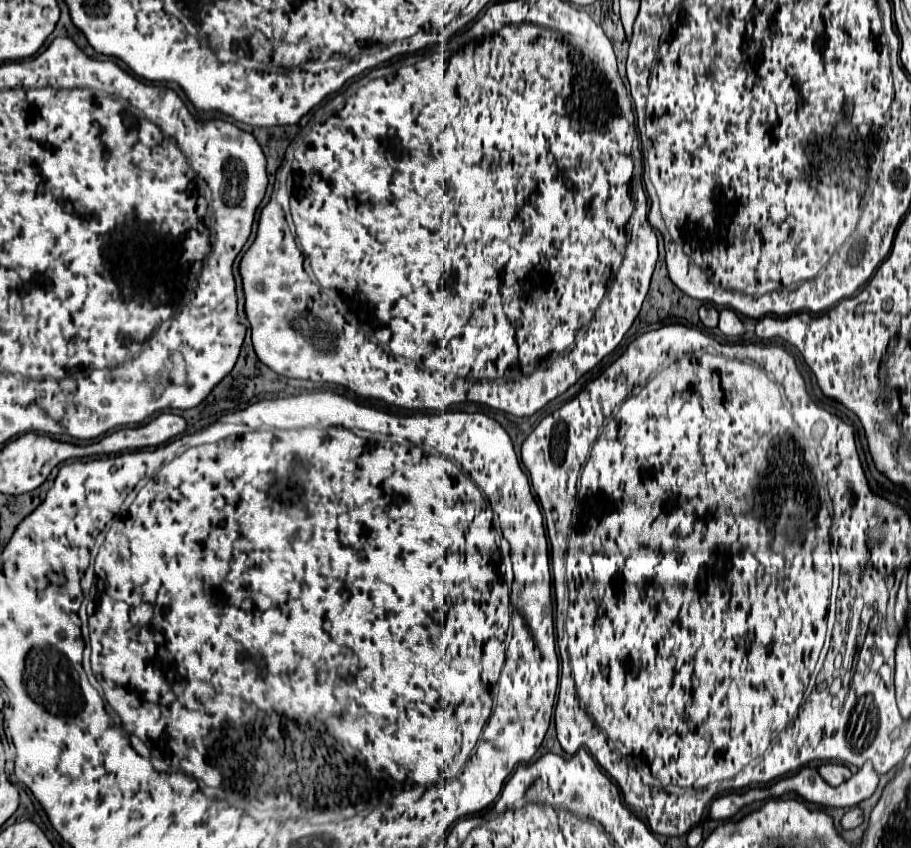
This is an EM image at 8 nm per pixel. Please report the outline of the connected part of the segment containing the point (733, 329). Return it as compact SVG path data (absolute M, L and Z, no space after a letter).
M723 308L719 312L719 330L725 334L725 336L741 336L745 332L741 320L737 318L737 314L729 308Z

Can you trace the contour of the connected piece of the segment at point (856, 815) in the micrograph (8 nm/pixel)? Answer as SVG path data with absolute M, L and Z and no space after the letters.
M851 808L849 812L845 812L845 816L841 818L841 828L843 830L851 830L857 828L863 822L863 812L859 808Z

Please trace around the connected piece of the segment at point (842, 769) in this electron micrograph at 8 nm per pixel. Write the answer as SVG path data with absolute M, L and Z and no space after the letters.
M821 764L817 770L829 786L839 786L841 782L845 782L851 776L851 770L843 764Z

